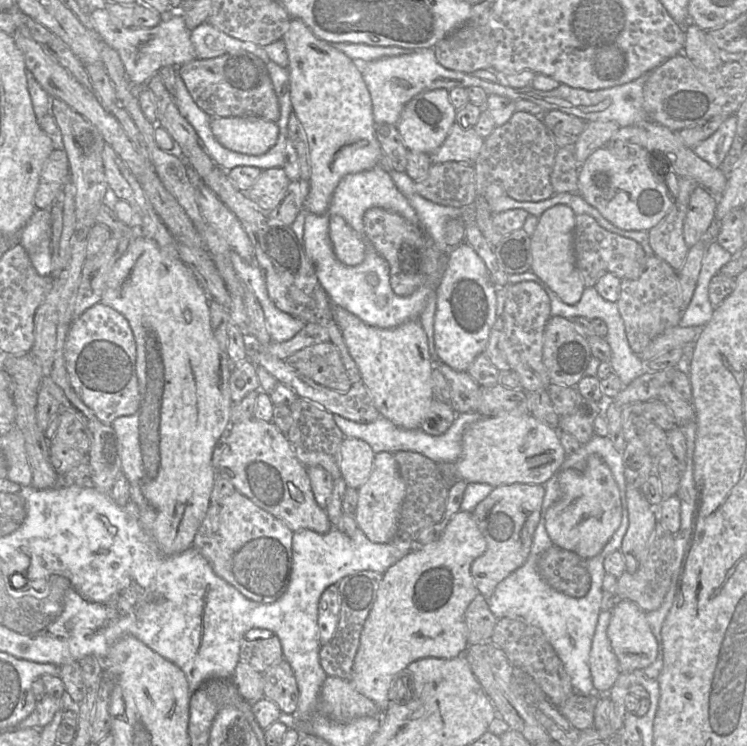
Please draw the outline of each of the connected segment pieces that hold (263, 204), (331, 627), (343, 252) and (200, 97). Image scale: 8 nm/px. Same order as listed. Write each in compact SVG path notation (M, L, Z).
M282 167L262 170L245 195L262 211L269 212L282 199L290 179Z
M337 585L328 587L321 595L318 607L318 626L322 645L334 636L340 615L340 601Z
M329 215L329 235L333 250L343 264L356 266L366 256L366 241L342 217Z
M258 48L256 52L238 51L210 59L195 58L179 66L178 74L194 102L211 118L257 115L266 120L277 121L281 116L281 106L276 91L287 89L288 72L285 66L270 60L262 48Z

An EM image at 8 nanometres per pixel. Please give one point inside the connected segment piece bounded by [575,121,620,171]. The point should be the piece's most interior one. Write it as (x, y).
(596, 134)

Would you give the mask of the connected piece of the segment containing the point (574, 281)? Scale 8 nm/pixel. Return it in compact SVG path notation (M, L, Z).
M566 205L553 206L538 216L537 225L531 235L532 265L529 271L538 276L562 302L571 305L579 302L586 288L575 264L575 217L574 211Z

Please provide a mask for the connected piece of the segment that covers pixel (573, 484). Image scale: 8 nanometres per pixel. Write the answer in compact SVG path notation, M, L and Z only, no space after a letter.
M591 455L584 466L558 470L556 500L542 511L542 522L556 546L583 558L600 555L619 529L624 512L624 497L603 457Z

